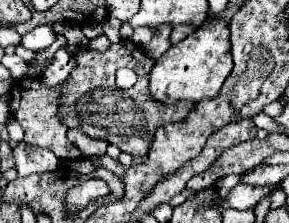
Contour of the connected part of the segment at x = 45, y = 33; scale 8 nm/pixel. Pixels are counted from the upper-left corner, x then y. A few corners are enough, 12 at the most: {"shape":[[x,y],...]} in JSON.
{"shape":[[37,25],[23,35],[21,45],[37,51],[55,41],[51,25]]}

